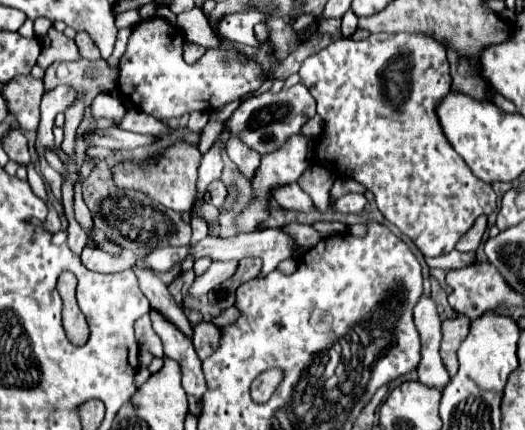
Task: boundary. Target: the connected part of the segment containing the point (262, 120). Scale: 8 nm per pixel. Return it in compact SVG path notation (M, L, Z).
M297 83L289 89L283 89L279 93L261 93L257 97L247 99L237 107L237 111L227 121L231 135L239 135L245 145L255 149L259 155L273 153L273 149L281 147L281 141L285 137L301 133L301 127L315 115L315 101L311 93L305 89L305 85Z

